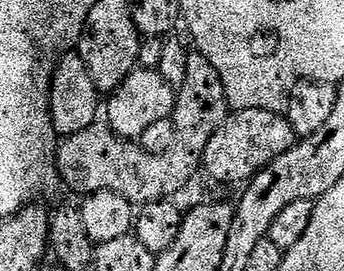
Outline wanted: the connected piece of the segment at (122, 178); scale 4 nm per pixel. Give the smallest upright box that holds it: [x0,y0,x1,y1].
[57,53,231,205]

